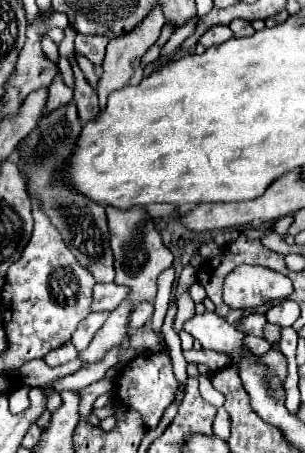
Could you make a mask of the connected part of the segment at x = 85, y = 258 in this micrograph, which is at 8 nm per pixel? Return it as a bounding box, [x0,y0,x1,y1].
[20,105,114,283]

